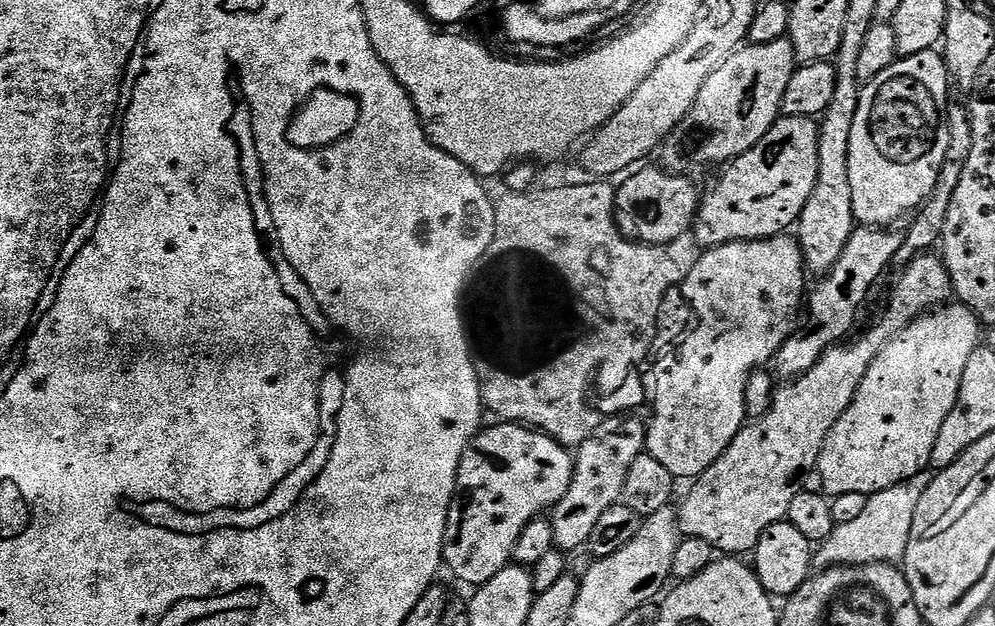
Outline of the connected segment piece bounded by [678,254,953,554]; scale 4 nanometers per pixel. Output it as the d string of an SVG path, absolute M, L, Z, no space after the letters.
M921 254L903 265L900 277L892 288L892 297L888 300L888 329L884 324L876 324L869 332L860 337L849 339L847 342L833 344L818 358L818 362L804 376L797 376L781 383L776 393L772 395L772 405L767 414L745 423L744 427L734 438L734 442L691 485L692 488L684 496L684 501L678 504L678 519L680 530L684 536L702 538L710 542L717 553L744 554L755 553L758 538L770 526L781 523L790 510L790 502L805 487L804 479L808 472L815 473L820 463L822 446L838 418L846 414L850 402L854 402L854 394L858 394L858 386L862 378L866 378L866 370L878 358L878 354L892 339L893 330L899 330L912 323L925 312L943 305L953 295L952 279L948 276L948 267L939 255Z

